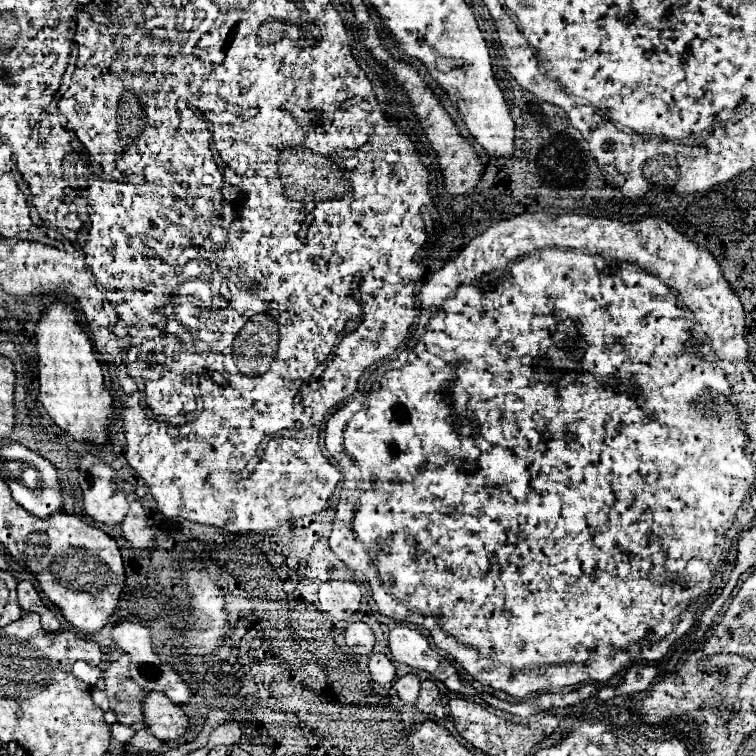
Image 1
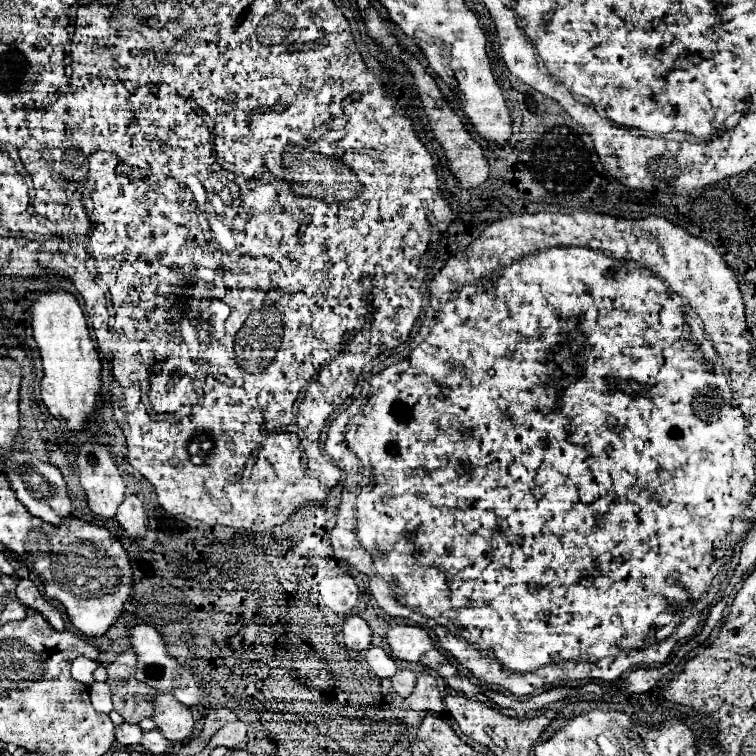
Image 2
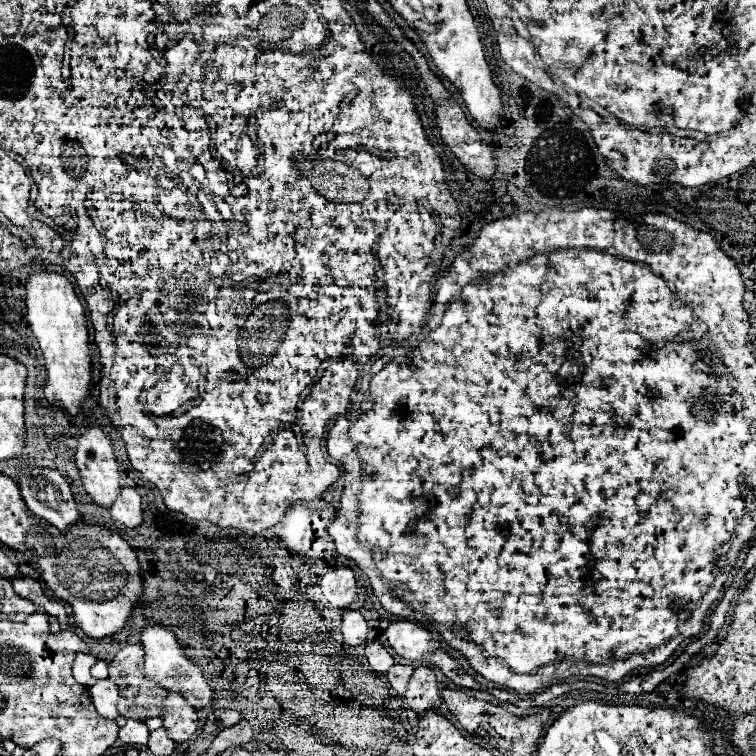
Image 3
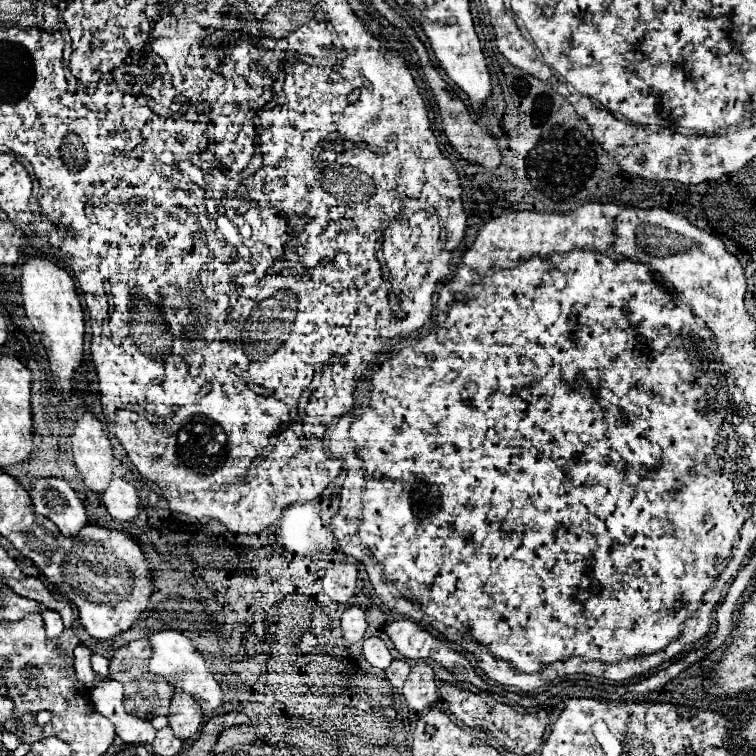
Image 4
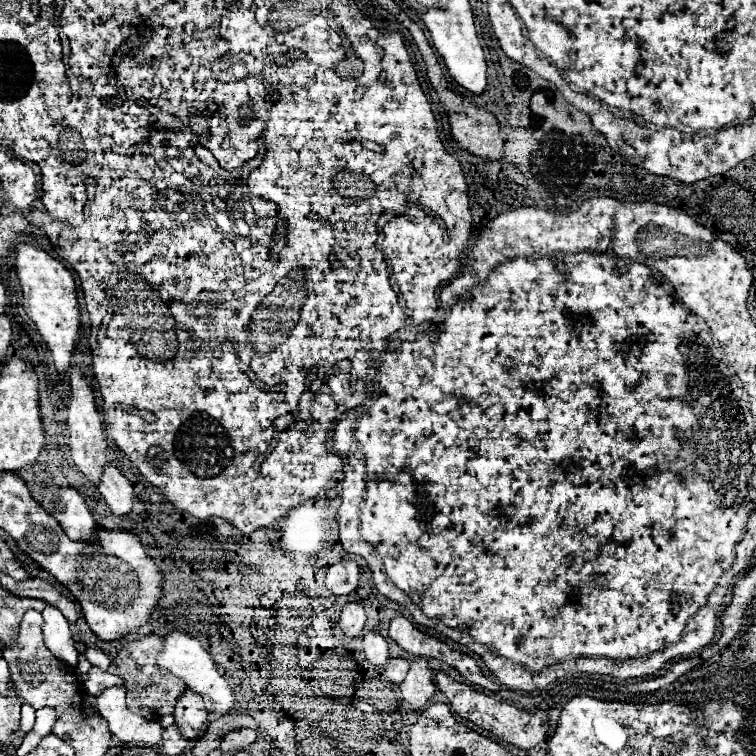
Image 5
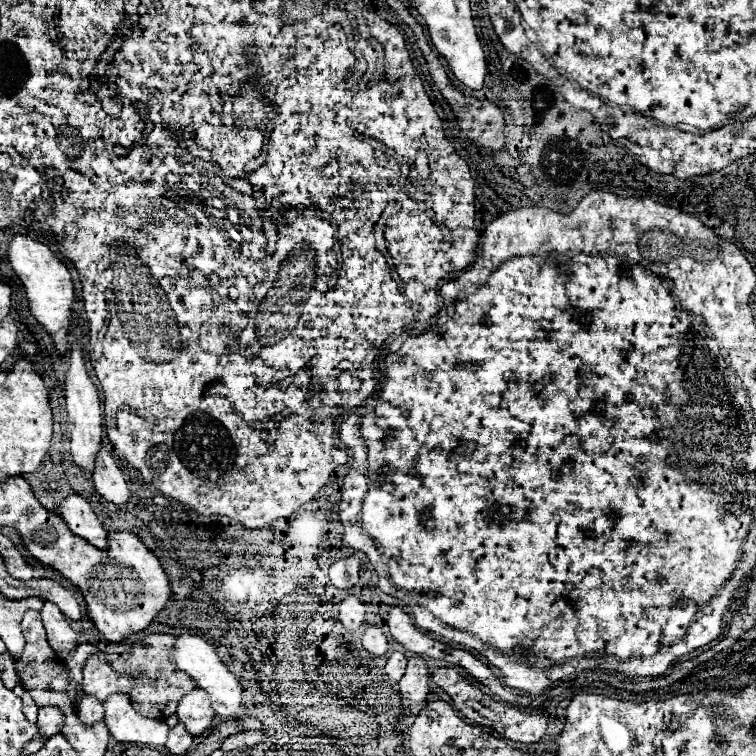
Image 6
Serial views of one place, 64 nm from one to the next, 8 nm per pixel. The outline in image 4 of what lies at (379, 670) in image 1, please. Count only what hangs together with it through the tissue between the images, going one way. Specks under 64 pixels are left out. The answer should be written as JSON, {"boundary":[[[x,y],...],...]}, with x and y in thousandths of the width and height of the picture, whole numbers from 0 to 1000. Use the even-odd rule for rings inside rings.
{"boundary":[[[492,841],[492,844],[484,844],[481,849],[479,849],[479,860],[481,860],[481,869],[493,882],[497,884],[513,884],[519,877],[519,868],[516,860],[513,860],[513,854],[503,847],[503,844],[497,844],[497,841]]]}

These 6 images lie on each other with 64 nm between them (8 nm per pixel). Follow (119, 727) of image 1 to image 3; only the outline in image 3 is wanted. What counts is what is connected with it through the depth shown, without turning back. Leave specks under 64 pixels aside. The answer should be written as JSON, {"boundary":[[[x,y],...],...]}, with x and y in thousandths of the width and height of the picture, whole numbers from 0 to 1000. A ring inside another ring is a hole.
{"boundary":[[[167,950],[167,958],[157,964],[156,976],[164,984],[193,987],[198,966],[189,954],[172,952]]]}

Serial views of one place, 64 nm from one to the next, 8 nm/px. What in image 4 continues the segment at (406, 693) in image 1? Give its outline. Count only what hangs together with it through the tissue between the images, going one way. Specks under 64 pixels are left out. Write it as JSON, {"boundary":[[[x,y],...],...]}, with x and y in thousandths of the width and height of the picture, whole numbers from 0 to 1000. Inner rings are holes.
{"boundary":[[[519,873],[519,878],[511,886],[511,894],[521,910],[532,910],[540,889],[542,889],[542,878],[537,873]]]}

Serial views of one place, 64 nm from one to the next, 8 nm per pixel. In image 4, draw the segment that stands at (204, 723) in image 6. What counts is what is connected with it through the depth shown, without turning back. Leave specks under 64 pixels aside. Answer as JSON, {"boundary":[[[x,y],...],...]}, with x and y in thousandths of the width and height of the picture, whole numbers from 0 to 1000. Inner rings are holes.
{"boundary":[[[233,915],[228,923],[228,937],[225,937],[225,960],[233,968],[235,976],[249,979],[254,976],[267,955],[270,955],[270,944],[267,937],[262,934],[262,929],[246,918],[246,915]]]}

